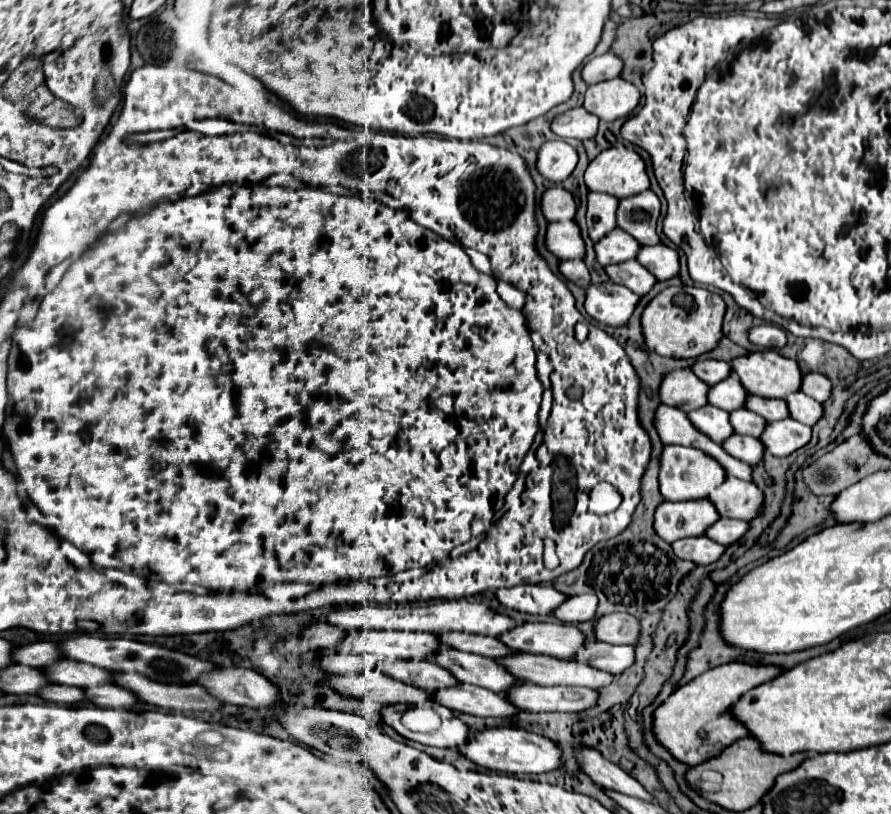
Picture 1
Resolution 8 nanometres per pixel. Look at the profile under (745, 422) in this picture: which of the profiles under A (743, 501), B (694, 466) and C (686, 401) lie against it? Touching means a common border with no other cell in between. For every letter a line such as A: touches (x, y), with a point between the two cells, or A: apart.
A: apart
B: apart
C: apart

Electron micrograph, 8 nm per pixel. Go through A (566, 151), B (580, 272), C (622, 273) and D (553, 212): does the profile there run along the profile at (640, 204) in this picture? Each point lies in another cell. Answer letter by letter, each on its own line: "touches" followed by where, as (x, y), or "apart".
A: apart
B: apart
C: apart
D: apart

